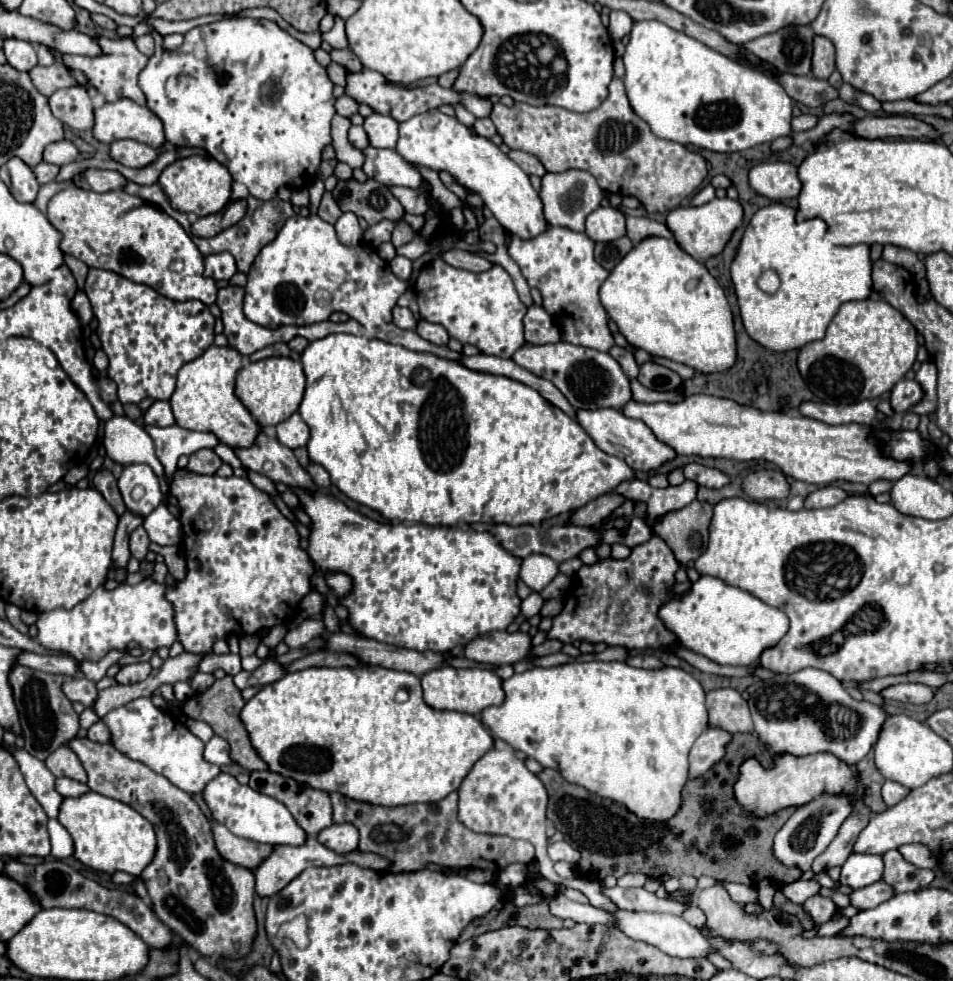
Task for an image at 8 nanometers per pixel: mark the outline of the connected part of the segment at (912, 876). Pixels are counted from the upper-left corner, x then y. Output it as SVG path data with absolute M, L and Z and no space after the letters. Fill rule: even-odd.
M888 851L884 855L884 875L882 881L890 887L894 887L894 893L906 893L906 891L918 891L932 883L934 871L930 869L918 869L912 863L908 863L900 851Z

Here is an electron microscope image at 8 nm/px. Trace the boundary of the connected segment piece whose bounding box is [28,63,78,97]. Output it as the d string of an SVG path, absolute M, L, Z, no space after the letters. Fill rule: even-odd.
M56 63L50 65L50 67L40 67L40 65L36 65L36 67L32 67L32 69L28 71L28 75L30 75L34 87L36 87L42 95L46 95L46 97L50 97L54 91L58 91L58 89L62 89L62 87L78 85L78 83L74 81L74 77L68 73L68 67L56 65Z

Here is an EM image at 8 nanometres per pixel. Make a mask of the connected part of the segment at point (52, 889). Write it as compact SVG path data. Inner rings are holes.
M52 859L52 861L44 861L40 865L24 865L18 861L8 861L4 865L2 871L6 877L18 881L20 885L26 887L26 891L40 903L42 909L50 909L50 907L64 907L64 909L88 909L88 911L96 911L102 915L110 915L114 919L118 919L120 923L124 923L126 927L130 927L134 933L138 933L150 947L164 947L172 941L172 933L168 927L164 927L154 911L140 899L134 895L128 895L126 891L120 889L106 889L102 885L98 885L92 879L86 879L84 875L80 875L76 869L72 869L68 863Z

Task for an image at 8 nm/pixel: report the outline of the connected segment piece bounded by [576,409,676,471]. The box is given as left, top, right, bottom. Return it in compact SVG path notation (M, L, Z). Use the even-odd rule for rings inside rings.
M582 409L578 411L576 421L604 453L622 459L634 471L656 471L660 465L676 457L676 451L670 451L666 443L658 443L658 439L654 439L654 433L650 431L650 427L646 427L646 423L642 423L640 419L630 419L616 409L598 409L598 411Z

